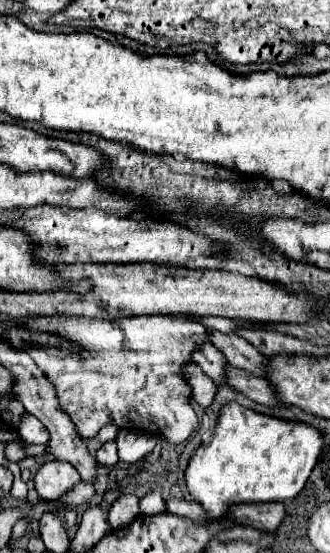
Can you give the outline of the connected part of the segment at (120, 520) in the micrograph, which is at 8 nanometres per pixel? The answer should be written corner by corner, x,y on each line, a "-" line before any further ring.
121,495
109,509
109,525
123,529
139,515
139,499
135,495

